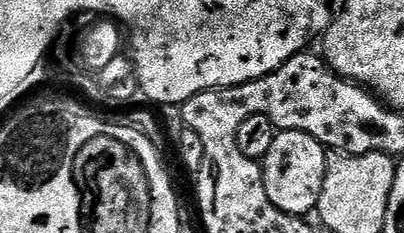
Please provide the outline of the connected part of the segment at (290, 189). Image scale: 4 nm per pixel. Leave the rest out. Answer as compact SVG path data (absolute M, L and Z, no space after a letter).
M281 130L276 135L274 145L270 147L270 152L262 159L262 169L264 171L264 187L266 196L270 196L270 204L287 214L297 216L311 215L318 204L318 196L322 196L322 184L326 180L326 160L329 151L318 138L312 134L307 134L301 130Z

